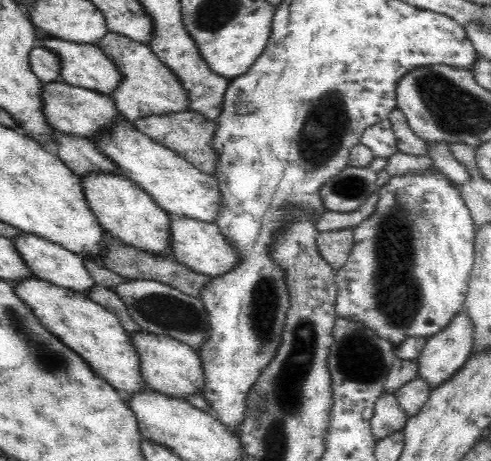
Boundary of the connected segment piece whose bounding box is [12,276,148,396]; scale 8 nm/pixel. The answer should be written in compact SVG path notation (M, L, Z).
M34 276L32 279L12 284L18 298L32 310L38 321L50 331L50 334L80 354L96 376L110 383L123 396L138 394L148 389L144 377L140 374L140 355L130 341L130 334L122 327L114 313L96 304L86 295L54 287Z

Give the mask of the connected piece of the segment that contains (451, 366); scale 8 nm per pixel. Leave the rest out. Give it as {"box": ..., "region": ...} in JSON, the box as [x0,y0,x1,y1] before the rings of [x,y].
{"box":[416,305,474,390],"region":[[[466,305],[457,312],[457,315],[440,332],[427,337],[427,343],[420,356],[416,358],[418,363],[418,377],[428,382],[434,390],[439,384],[450,380],[450,377],[466,362],[472,353],[474,325],[470,317],[466,315]]]}

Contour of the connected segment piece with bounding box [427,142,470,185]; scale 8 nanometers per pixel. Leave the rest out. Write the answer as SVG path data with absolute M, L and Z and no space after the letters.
M428 142L428 156L434 167L456 185L464 185L470 181L469 172L462 162L453 156L448 142Z

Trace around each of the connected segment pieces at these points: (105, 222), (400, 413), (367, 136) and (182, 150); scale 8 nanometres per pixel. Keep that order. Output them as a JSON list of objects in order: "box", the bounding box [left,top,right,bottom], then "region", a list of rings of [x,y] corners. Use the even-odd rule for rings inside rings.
[{"box":[81,173,172,257],"region":[[[91,173],[81,179],[83,192],[86,195],[89,208],[92,210],[94,216],[97,217],[98,223],[104,231],[115,236],[122,244],[129,244],[136,249],[149,252],[150,254],[165,254],[168,257],[172,256],[170,252],[170,221],[171,216],[164,210],[160,209],[154,199],[140,189],[138,184],[132,180],[126,179],[122,176],[106,175],[102,173]]]},{"box":[370,393,409,441],"region":[[[380,393],[376,399],[373,412],[374,416],[370,424],[376,441],[387,437],[394,431],[403,429],[409,420],[393,393]]]},{"box":[360,119,398,159],"region":[[[388,119],[366,128],[360,138],[360,144],[364,144],[367,148],[370,148],[375,158],[388,159],[398,152],[398,142]]]},{"box":[132,110,217,176],"region":[[[188,110],[176,114],[162,114],[162,116],[146,116],[134,120],[132,125],[138,132],[149,136],[154,142],[175,151],[183,160],[193,164],[200,172],[214,176],[217,168],[217,153],[213,148],[214,132],[216,125],[213,120],[208,120],[198,113]]]}]

